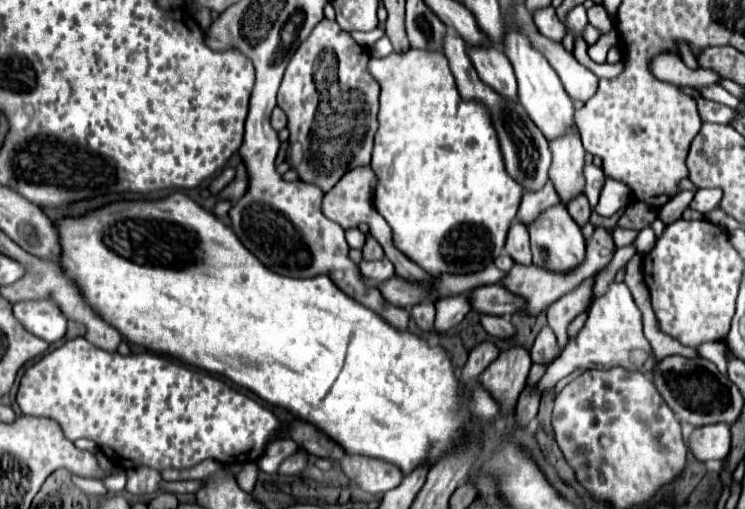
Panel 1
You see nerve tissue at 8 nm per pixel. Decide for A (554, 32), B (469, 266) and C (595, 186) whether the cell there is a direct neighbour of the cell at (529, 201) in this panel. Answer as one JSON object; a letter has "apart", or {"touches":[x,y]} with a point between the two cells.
{"A":"apart","B":{"touches":[519,205]},"C":"apart"}

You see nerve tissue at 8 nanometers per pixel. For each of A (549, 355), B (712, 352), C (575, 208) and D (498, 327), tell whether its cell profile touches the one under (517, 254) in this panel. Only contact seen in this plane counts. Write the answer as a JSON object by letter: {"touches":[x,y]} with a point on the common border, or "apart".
{"A":"apart","B":"apart","C":"apart","D":"apart"}

